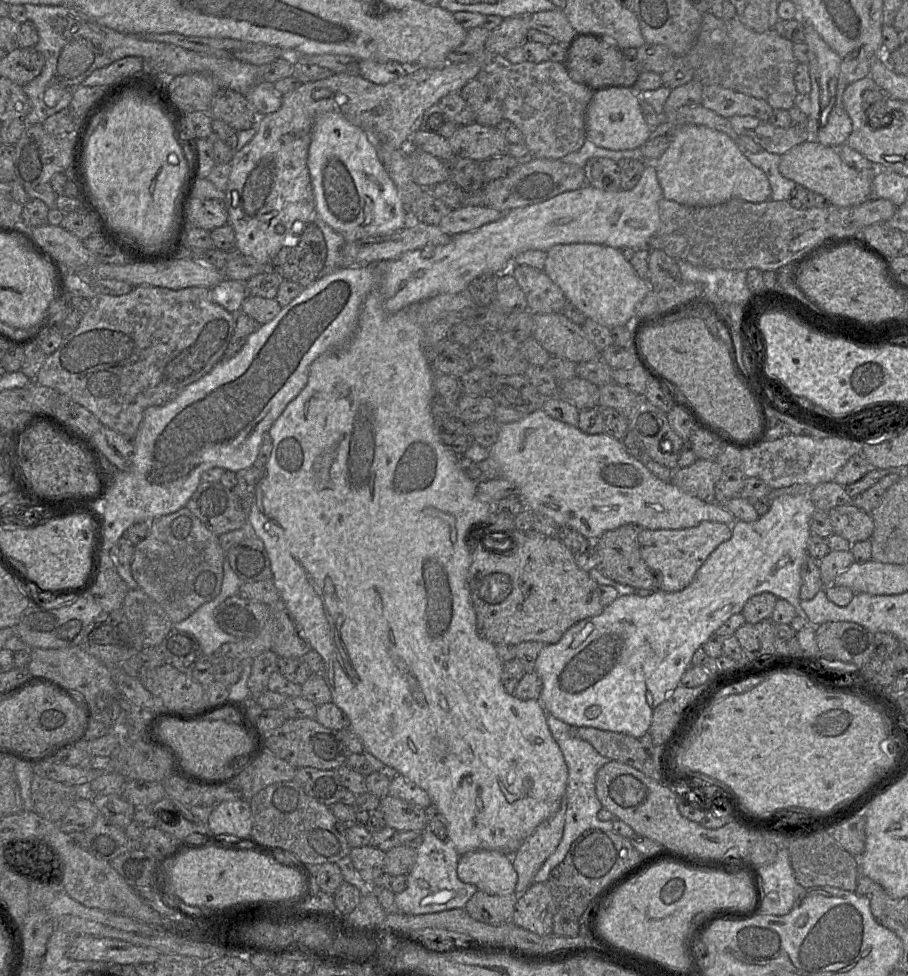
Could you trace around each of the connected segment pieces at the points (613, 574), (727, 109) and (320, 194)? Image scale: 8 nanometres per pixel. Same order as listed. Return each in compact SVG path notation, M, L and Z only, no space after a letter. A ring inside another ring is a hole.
M628 523L614 530L609 530L597 540L592 541L599 553L599 563L595 568L604 577L619 584L640 589L659 590L658 577L648 567L640 554L638 536L641 530L639 525Z
M718 85L703 86L700 105L727 119L736 115L752 116L768 122L773 112L773 108L763 99Z
M330 111L315 118L307 167L316 214L347 241L390 235L410 222L397 188L380 162L369 136L341 114Z

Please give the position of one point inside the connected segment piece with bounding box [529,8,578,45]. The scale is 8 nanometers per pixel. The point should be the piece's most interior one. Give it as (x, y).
(553, 22)

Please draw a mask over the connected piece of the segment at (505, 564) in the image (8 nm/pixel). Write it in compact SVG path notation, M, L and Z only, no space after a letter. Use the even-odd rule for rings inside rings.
M513 529L508 537L502 537L505 541L506 551L488 549L483 544L473 545L471 551L471 565L467 574L467 583L471 594L471 604L474 608L479 634L494 645L518 645L526 641L536 641L542 644L554 644L560 640L563 634L573 624L589 617L601 614L604 606L600 601L598 584L590 577L589 573L581 570L576 562L575 555L557 537L546 536L534 529L518 530Z

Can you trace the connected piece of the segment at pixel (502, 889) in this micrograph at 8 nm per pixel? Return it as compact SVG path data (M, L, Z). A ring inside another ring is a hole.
M473 850L459 858L458 878L489 895L508 895L515 891L517 873L511 856L497 850Z

